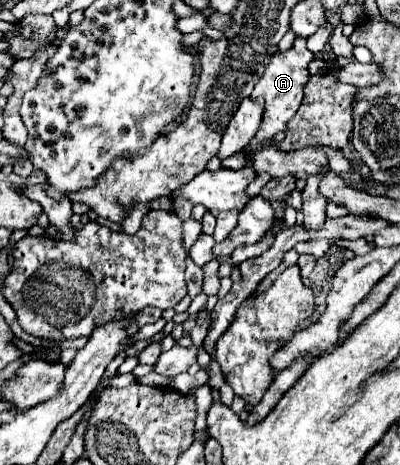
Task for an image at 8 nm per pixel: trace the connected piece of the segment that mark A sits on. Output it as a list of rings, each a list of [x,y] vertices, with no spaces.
[[[298,37],[294,41],[294,47],[290,51],[284,51],[284,53],[274,53],[274,57],[270,59],[266,71],[262,73],[260,81],[254,85],[252,93],[250,93],[250,99],[258,99],[262,97],[264,99],[264,117],[262,117],[262,125],[256,133],[256,137],[250,141],[250,145],[246,145],[246,155],[248,153],[254,153],[254,151],[260,151],[264,147],[270,147],[274,143],[274,135],[278,131],[284,131],[286,129],[286,123],[294,117],[294,113],[298,111],[300,103],[302,103],[302,97],[304,97],[304,85],[308,81],[308,63],[314,59],[312,51],[308,51],[306,47],[306,39],[304,37]]]

